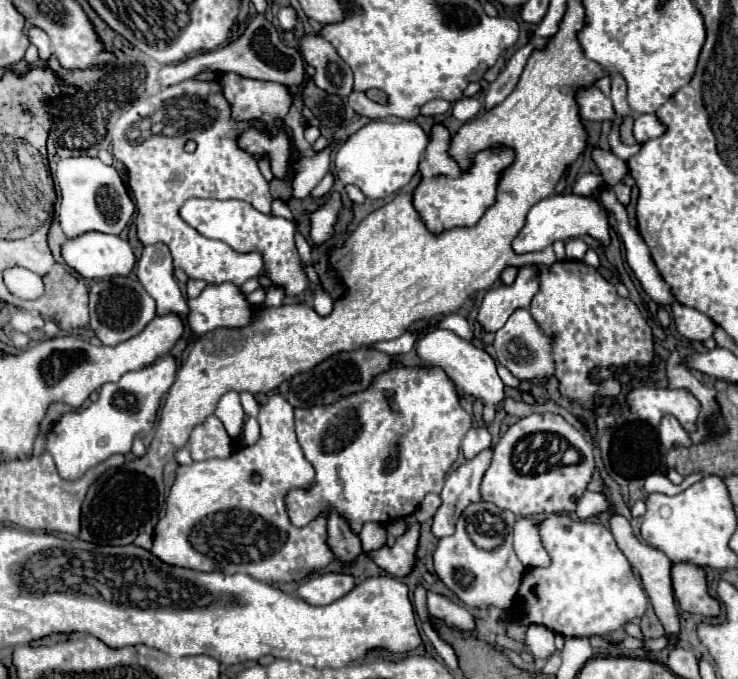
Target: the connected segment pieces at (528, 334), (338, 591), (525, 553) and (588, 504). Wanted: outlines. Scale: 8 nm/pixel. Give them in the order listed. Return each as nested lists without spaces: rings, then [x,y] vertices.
[[[516,310],[508,322],[496,332],[494,348],[502,366],[506,366],[518,380],[528,382],[546,382],[554,374],[554,360],[552,360],[552,340],[542,332],[542,328],[534,322],[528,310]]]
[[[322,574],[300,584],[296,594],[312,606],[326,606],[348,594],[352,588],[354,578],[348,574]]]
[[[518,518],[514,524],[514,550],[526,568],[548,566],[550,556],[540,540],[538,518]]]
[[[584,492],[582,498],[578,500],[576,514],[578,514],[578,518],[586,520],[590,516],[604,512],[604,510],[608,510],[608,500],[600,492]]]

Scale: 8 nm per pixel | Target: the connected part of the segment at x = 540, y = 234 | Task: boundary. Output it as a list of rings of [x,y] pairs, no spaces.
[[[554,194],[550,198],[540,200],[530,210],[530,214],[526,216],[524,228],[520,230],[520,234],[512,242],[512,250],[516,254],[540,252],[540,250],[552,246],[556,240],[566,242],[568,238],[576,238],[576,236],[582,236],[582,234],[588,234],[588,236],[608,244],[610,242],[608,230],[610,230],[608,216],[606,216],[606,212],[600,208],[600,204],[596,200],[576,196],[576,194]]]

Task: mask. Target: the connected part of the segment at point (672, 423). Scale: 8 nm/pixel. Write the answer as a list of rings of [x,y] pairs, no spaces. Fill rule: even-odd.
[[[664,418],[662,426],[660,426],[660,442],[666,450],[670,448],[688,448],[692,446],[690,434],[686,430],[682,430],[682,426],[678,426],[676,418]]]

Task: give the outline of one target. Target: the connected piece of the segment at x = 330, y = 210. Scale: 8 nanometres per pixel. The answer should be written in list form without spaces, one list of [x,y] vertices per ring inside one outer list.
[[[330,192],[326,202],[306,216],[310,222],[310,234],[308,236],[314,242],[314,246],[322,246],[334,238],[334,226],[338,222],[340,210],[342,210],[340,192]]]

